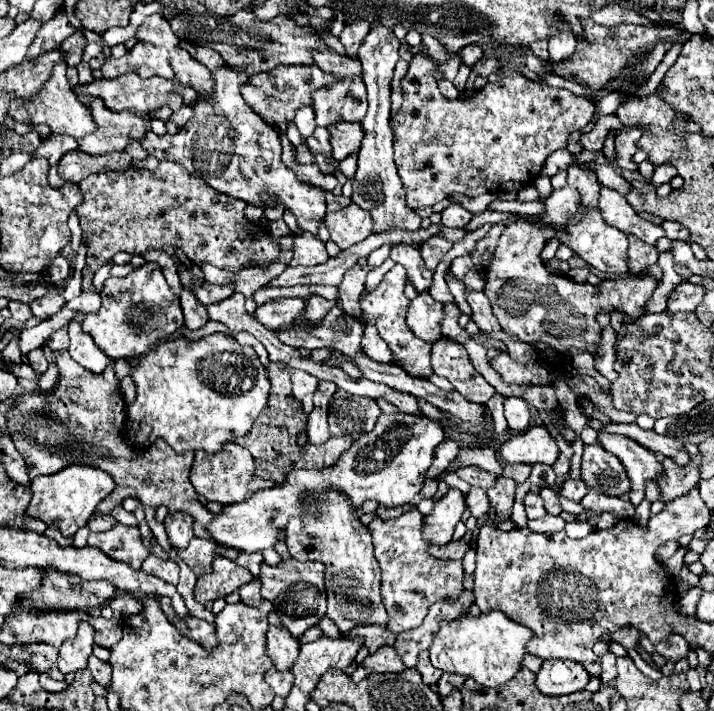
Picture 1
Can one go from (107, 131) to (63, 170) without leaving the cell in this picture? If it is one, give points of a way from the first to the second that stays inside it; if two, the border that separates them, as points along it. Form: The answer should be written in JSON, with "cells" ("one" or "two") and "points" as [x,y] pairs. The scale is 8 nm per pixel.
{"cells":"two","points":[[78,149],[83,150],[84,152],[87,152],[91,155],[102,155],[124,151]]}

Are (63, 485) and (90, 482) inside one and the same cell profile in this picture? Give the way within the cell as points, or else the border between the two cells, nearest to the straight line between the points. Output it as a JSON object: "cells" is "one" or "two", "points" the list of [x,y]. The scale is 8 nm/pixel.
{"cells":"one","points":[[78,488]]}

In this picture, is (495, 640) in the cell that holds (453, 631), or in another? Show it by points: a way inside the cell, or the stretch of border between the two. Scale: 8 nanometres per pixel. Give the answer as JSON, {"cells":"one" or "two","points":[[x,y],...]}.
{"cells":"one","points":[[473,630]]}

